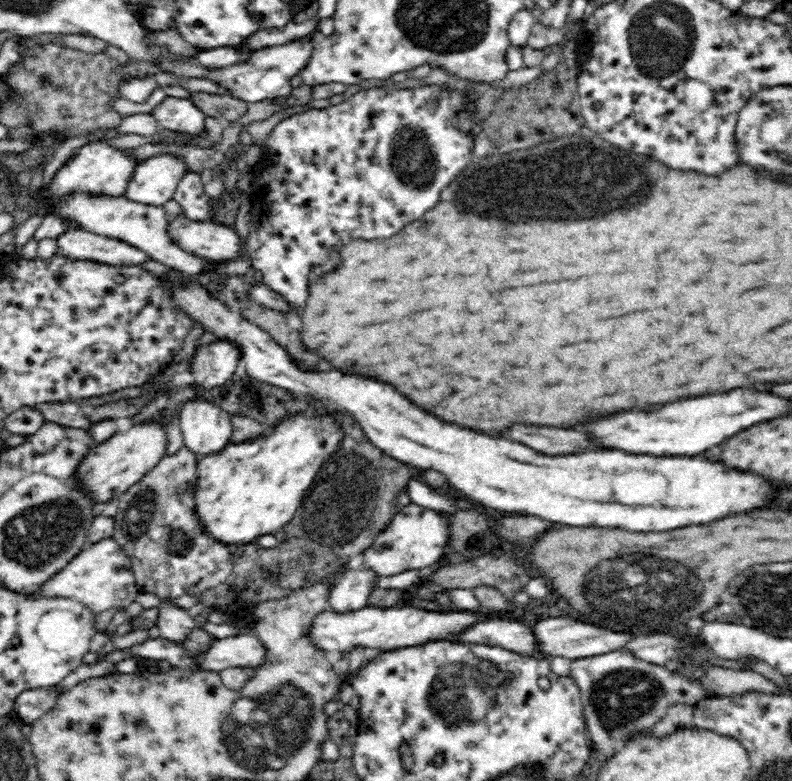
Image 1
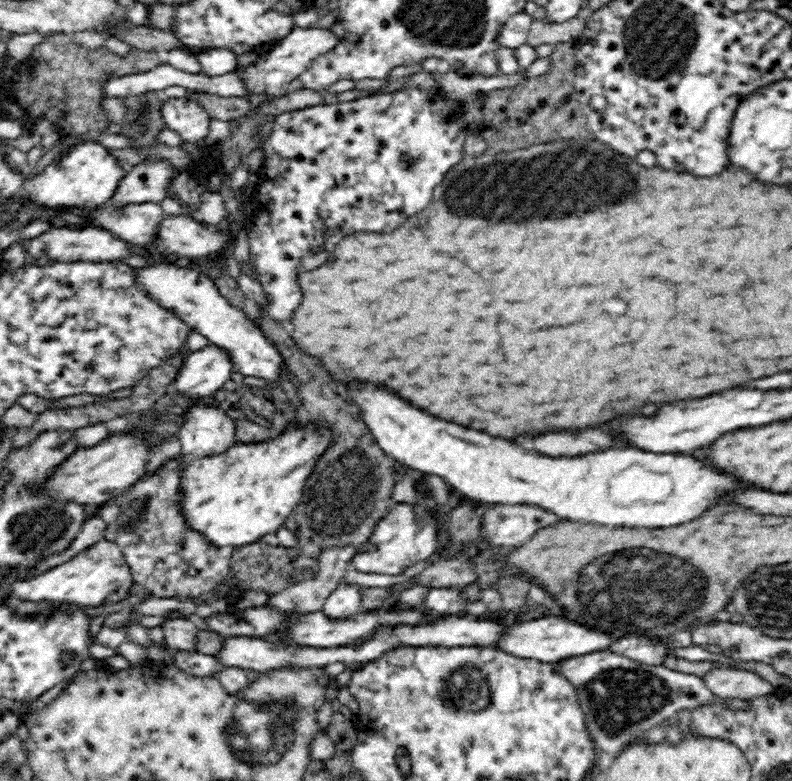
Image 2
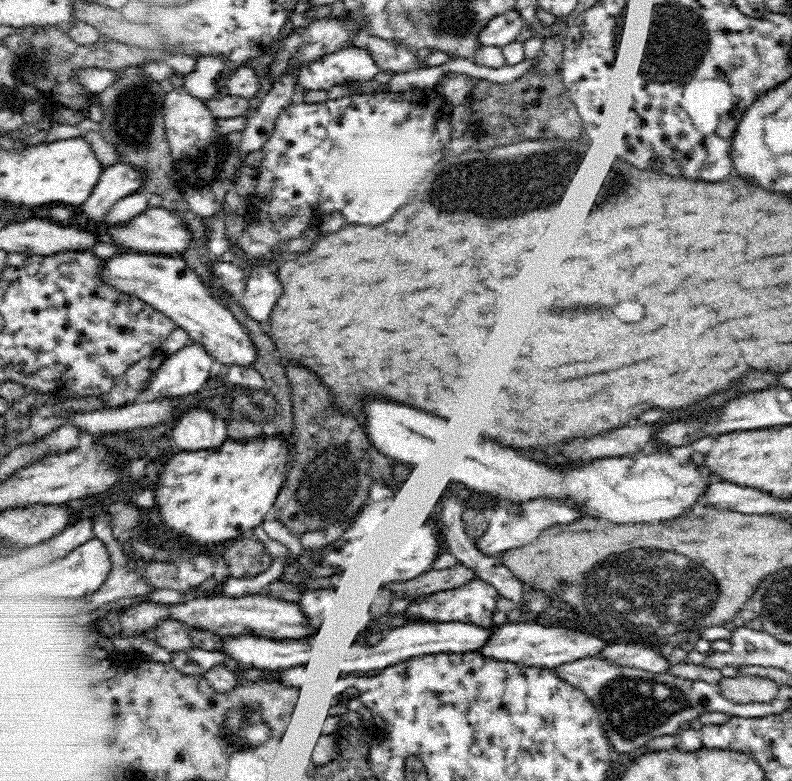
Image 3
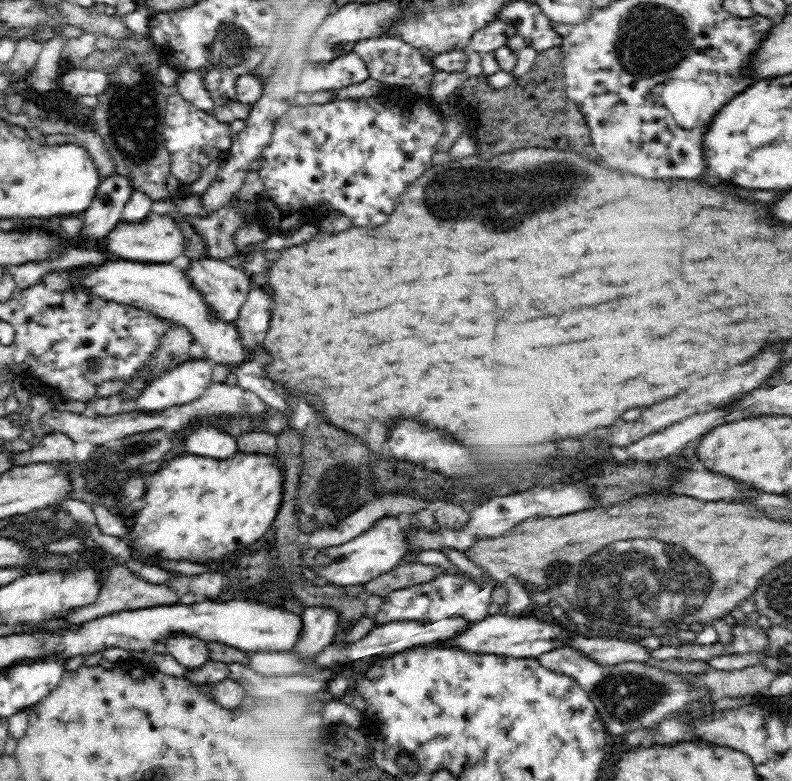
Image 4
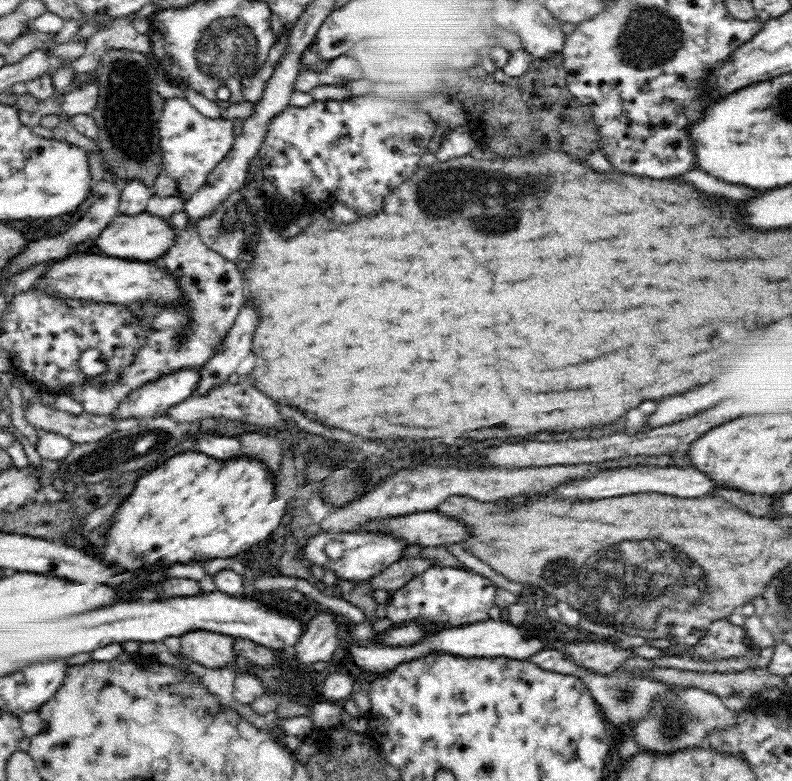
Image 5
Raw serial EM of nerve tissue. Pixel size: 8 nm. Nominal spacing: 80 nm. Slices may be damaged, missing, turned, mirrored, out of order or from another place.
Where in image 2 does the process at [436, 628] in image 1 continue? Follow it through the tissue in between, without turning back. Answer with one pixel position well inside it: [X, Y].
[316, 630]

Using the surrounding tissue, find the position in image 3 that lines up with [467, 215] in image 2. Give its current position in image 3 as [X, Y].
[458, 211]

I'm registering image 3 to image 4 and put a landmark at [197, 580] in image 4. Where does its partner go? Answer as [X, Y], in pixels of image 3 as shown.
[191, 571]

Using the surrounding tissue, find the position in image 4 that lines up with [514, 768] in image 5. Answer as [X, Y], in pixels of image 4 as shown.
[512, 767]

